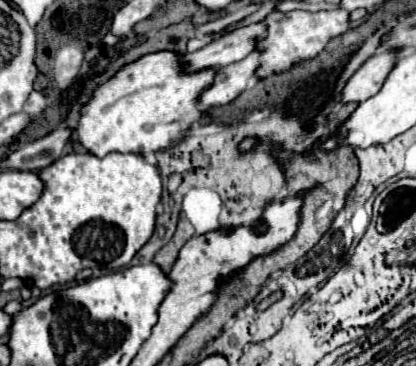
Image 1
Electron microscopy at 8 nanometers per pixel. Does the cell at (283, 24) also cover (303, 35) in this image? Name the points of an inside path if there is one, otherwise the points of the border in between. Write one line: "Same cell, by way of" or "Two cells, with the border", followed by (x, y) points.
Same cell, by way of (293, 34)

